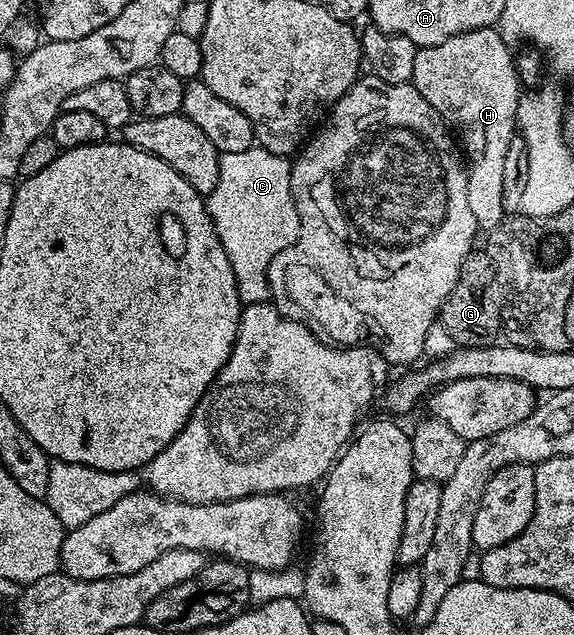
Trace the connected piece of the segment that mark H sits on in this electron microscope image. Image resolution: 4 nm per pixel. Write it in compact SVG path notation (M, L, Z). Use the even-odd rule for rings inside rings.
M492 27L455 34L439 46L418 48L415 54L411 82L444 118L463 149L469 169L467 203L481 230L499 226L507 216L503 206L503 162L515 135L517 103L523 95L515 52L509 48L500 31Z

